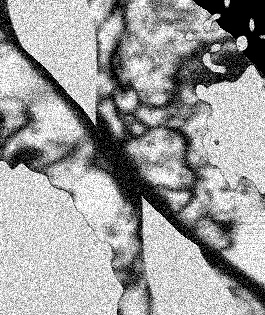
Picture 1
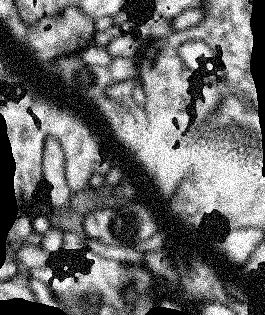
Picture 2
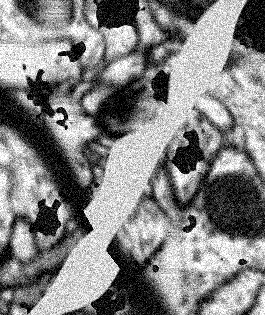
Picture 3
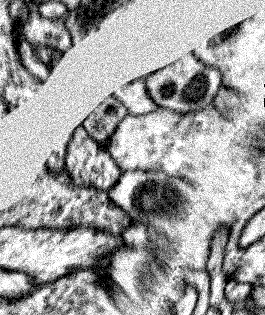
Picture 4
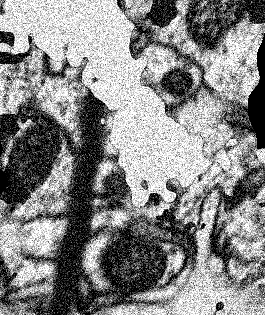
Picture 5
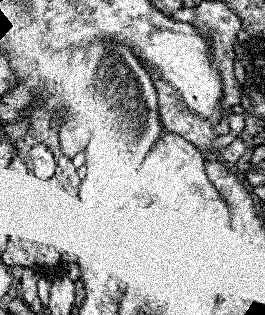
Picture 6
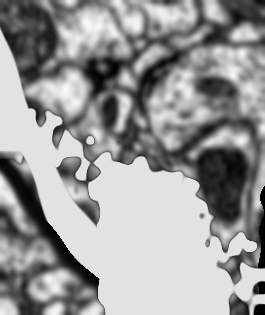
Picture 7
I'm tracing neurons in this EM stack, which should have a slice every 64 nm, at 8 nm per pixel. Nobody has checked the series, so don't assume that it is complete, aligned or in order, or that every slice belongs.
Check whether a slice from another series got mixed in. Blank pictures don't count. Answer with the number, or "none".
6

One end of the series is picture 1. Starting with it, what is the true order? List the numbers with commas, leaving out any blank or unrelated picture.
1, 7, 3, 2, 5, 4

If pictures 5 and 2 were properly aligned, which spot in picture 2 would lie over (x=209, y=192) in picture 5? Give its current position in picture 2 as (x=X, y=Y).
(x=59, y=141)

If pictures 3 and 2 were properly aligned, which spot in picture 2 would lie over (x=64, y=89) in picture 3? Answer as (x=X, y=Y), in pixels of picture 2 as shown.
(x=87, y=45)

